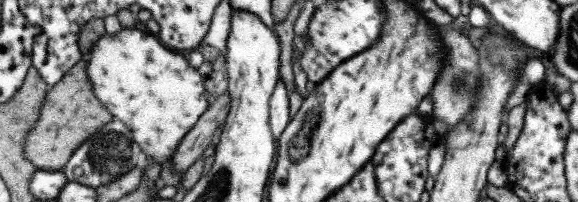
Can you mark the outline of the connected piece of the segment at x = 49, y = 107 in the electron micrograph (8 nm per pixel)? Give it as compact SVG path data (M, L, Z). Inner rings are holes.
M88 56L77 62L60 80L50 87L46 93L43 107L36 124L26 135L24 152L38 169L60 171L69 161L72 153L104 124L112 122L112 114L96 100L92 81L88 76Z

